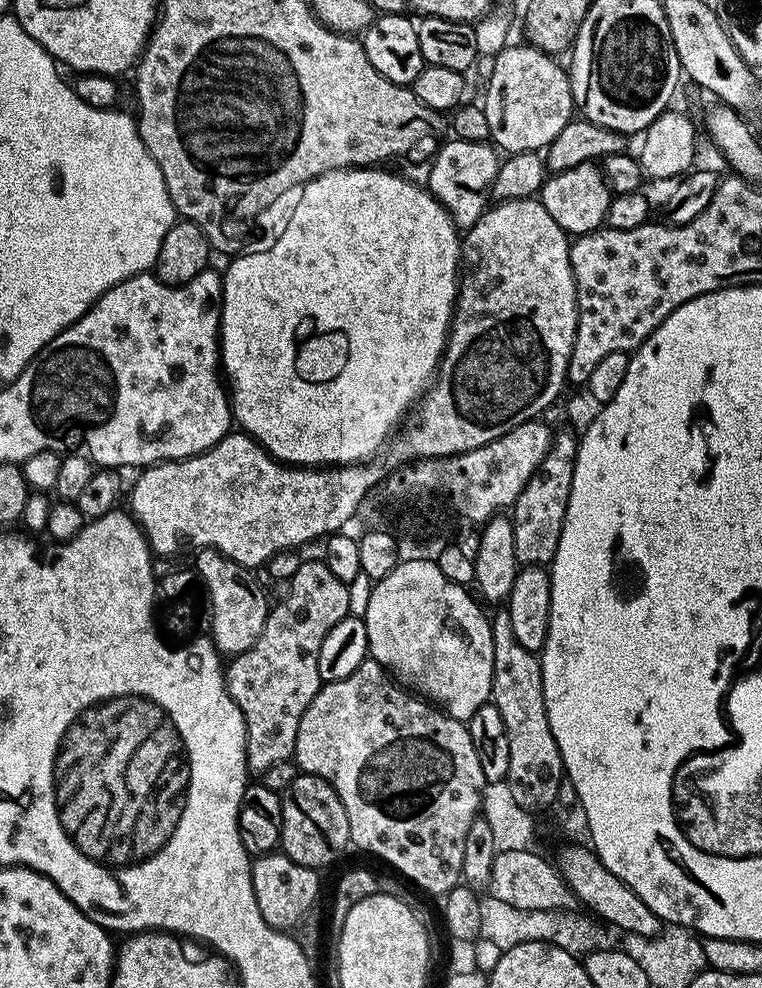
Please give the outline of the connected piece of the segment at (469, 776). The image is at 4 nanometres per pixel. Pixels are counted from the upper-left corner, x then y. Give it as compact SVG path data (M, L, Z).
M364 660L354 674L347 678L338 678L321 683L318 694L310 706L306 706L306 714L302 714L302 722L298 722L298 742L294 757L296 767L301 773L317 776L325 780L338 794L342 806L346 806L346 818L350 822L350 840L364 852L373 852L380 860L385 860L392 868L397 868L408 880L413 880L424 892L433 892L437 898L443 897L451 888L461 883L462 848L465 845L466 832L476 817L481 815L481 796L486 783L482 767L478 762L477 751L468 733L468 725L463 720L455 720L447 712L433 706L429 701L413 694L401 686L383 668L377 660Z

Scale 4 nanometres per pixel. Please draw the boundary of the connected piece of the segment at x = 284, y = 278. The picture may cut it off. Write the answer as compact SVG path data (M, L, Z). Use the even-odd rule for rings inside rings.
M380 166L340 168L337 172L327 172L308 181L303 185L302 202L295 207L282 238L268 250L268 256L252 253L252 260L246 260L244 264L244 273L222 276L224 289L228 292L228 312L220 314L220 366L230 393L232 418L268 451L269 456L282 464L343 466L371 460L389 443L410 409L427 392L440 367L440 359L444 357L456 306L458 273L462 268L462 236L452 215L436 201L427 187L384 170Z

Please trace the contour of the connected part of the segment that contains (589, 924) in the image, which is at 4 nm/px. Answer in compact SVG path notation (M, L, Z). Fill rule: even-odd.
M486 896L481 899L479 913L481 915L479 937L494 943L500 951L513 949L522 942L542 941L544 944L552 944L565 949L572 956L580 958L598 949L613 948L616 944L612 936L614 934L605 925L587 915L584 917L578 914L579 912L524 911L491 896Z

